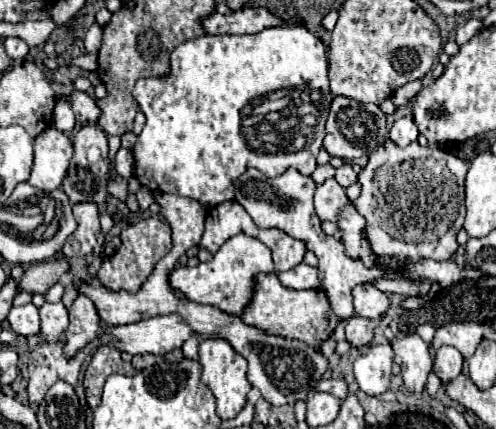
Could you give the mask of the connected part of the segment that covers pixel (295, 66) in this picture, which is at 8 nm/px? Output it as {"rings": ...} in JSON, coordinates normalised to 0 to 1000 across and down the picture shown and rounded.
{"rings":[[[609,58],[540,63],[516,82],[407,82],[359,105],[343,128],[343,166],[335,175],[278,184],[266,212],[278,254],[294,263],[294,291],[266,347],[274,417],[306,450],[351,450],[363,459],[395,464],[411,478],[444,478],[472,464],[472,422],[500,389],[516,389],[540,413],[569,408],[581,389],[597,389],[605,403],[629,408],[637,394],[637,361],[649,343],[645,310],[629,333],[593,357],[520,357],[504,347],[488,310],[484,259],[516,226],[532,226],[560,207],[645,212],[649,231],[665,235],[669,221],[661,207],[657,170],[657,114],[649,96]]]}

